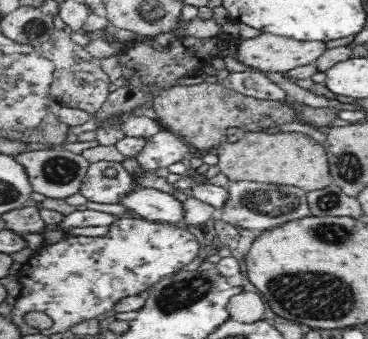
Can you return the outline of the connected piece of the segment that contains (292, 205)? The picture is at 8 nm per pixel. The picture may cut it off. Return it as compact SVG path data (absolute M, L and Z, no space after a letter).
M237 181L229 187L229 200L222 208L222 219L234 226L251 229L256 233L272 229L284 222L294 221L312 215L307 200L307 193L291 185L274 185L250 181Z

